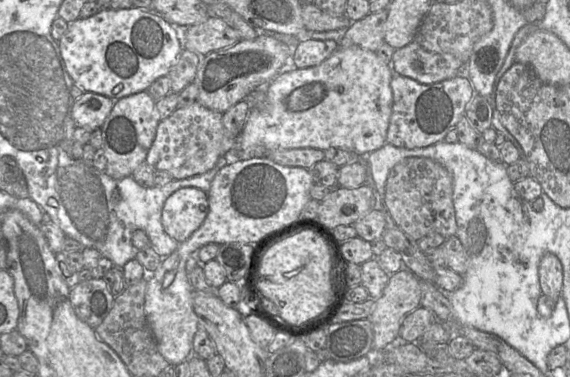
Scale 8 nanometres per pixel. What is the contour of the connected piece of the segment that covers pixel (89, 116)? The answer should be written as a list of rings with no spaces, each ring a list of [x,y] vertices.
[[[85,92],[71,106],[71,116],[77,127],[89,130],[100,129],[111,112],[115,101],[94,93]]]

